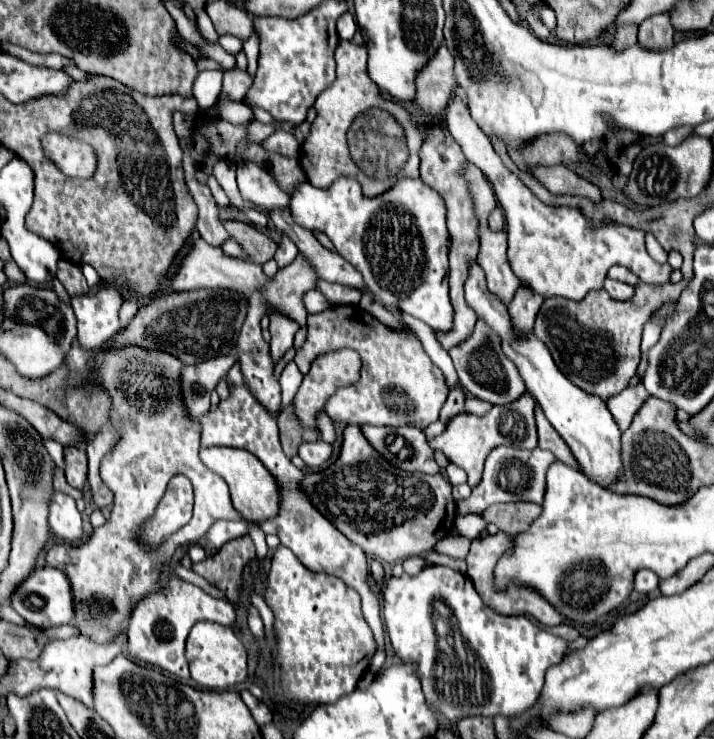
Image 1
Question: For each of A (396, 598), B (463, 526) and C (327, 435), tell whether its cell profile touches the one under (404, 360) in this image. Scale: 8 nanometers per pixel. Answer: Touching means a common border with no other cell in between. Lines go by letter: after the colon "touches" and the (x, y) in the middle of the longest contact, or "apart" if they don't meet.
A: apart
B: apart
C: touches (330, 417)

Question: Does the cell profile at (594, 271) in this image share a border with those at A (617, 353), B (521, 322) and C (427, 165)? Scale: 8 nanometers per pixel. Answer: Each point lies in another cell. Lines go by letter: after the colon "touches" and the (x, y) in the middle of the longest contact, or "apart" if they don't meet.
A: touches (572, 299)
B: touches (532, 291)
C: touches (456, 142)

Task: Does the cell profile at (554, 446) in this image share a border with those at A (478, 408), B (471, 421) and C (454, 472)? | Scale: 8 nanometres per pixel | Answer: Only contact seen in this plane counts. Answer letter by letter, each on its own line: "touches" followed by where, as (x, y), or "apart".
A: apart
B: touches (535, 424)
C: apart

